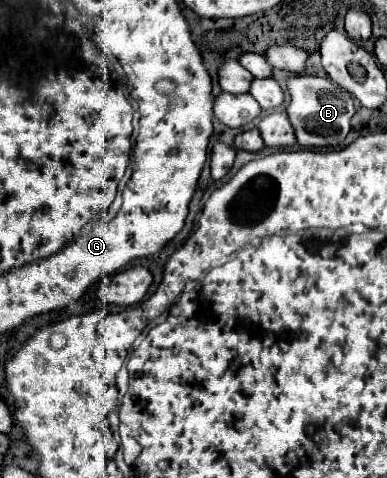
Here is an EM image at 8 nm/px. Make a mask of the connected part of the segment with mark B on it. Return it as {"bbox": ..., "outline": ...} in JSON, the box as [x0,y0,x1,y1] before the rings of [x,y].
{"bbox":[286,75,354,149],"outline":[[[292,75],[286,79],[290,103],[286,107],[288,119],[296,131],[296,139],[302,147],[334,149],[340,147],[350,131],[350,119],[354,115],[354,99],[338,83],[318,75]]]}

